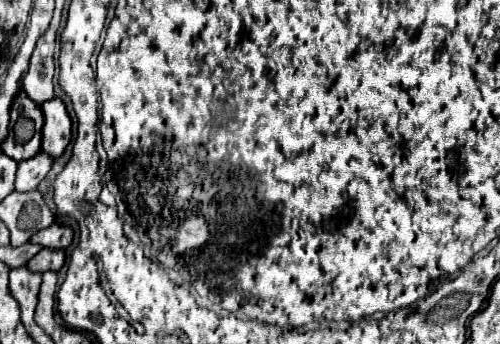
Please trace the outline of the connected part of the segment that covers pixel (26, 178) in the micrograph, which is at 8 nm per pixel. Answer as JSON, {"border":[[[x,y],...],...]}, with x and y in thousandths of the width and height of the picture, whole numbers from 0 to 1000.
{"border":[[[76,445],[60,456],[60,468],[36,474],[36,509],[32,509],[32,555],[64,555],[80,538],[80,526],[92,515],[108,474],[108,456],[92,456],[92,445]]]}

